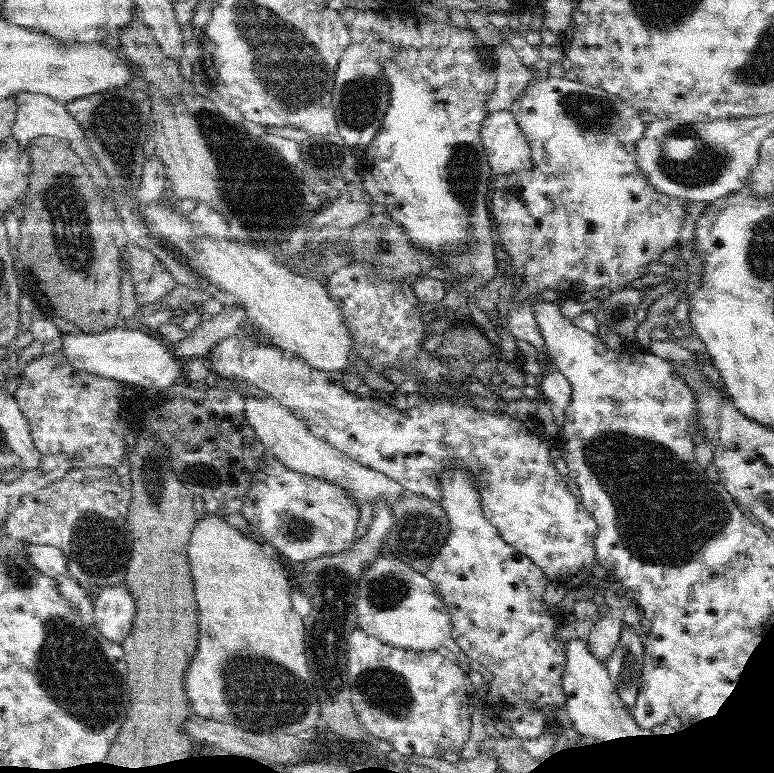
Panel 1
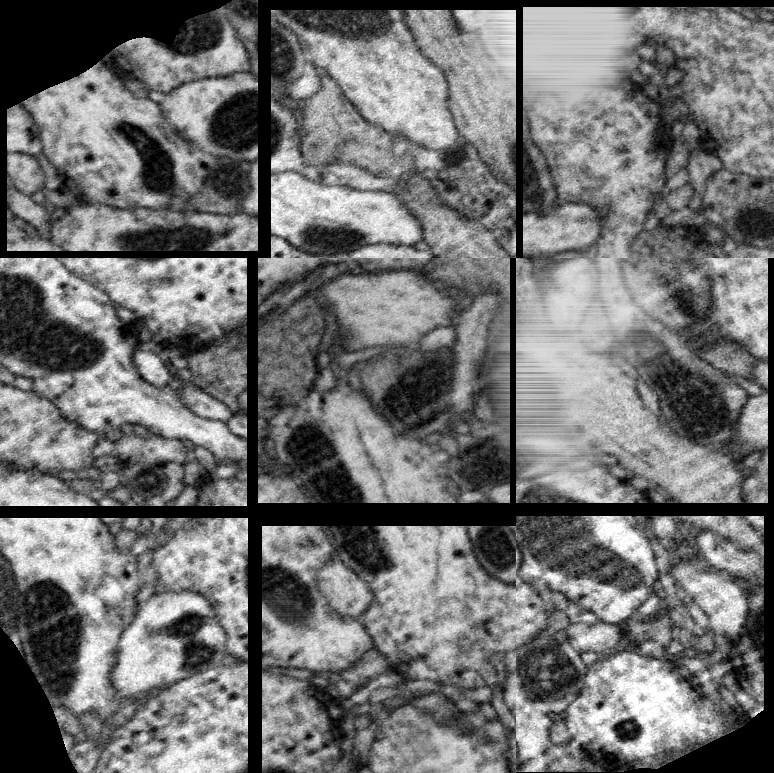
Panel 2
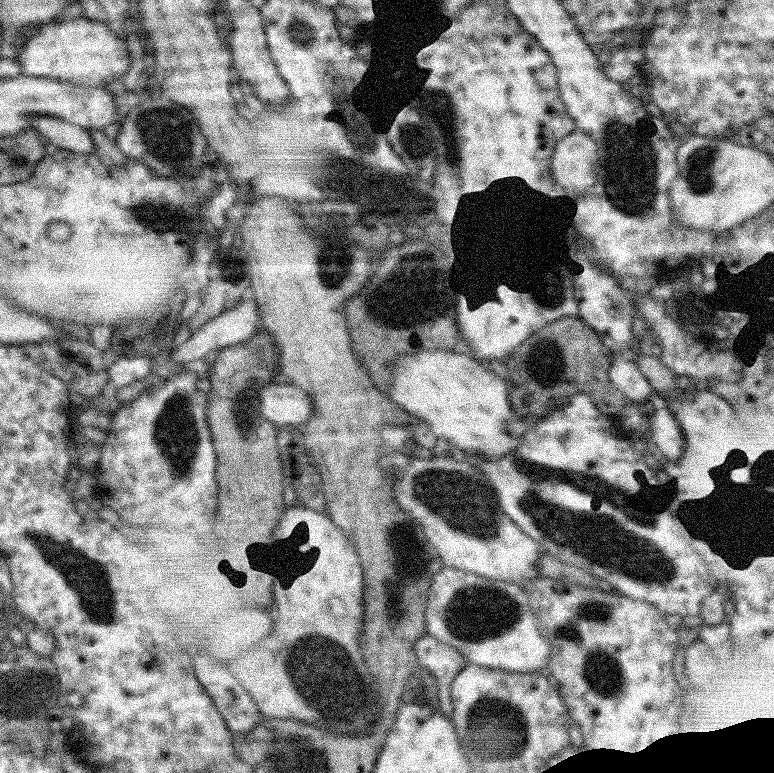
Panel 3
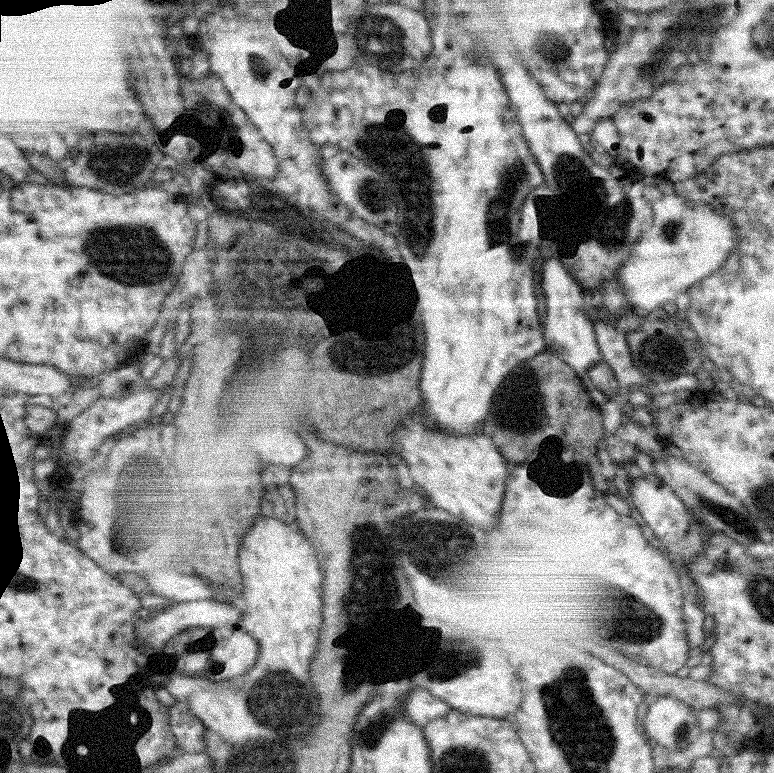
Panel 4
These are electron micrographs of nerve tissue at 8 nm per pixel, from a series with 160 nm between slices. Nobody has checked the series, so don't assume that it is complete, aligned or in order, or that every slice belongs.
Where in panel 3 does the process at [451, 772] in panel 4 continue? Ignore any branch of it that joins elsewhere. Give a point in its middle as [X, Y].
[512, 724]

